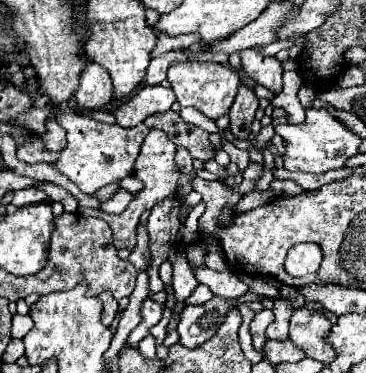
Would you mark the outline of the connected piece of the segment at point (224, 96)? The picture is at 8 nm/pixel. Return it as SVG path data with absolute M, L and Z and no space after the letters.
M174 62L168 68L168 80L180 106L194 106L204 116L216 120L230 110L240 86L240 76L228 64L218 62Z

